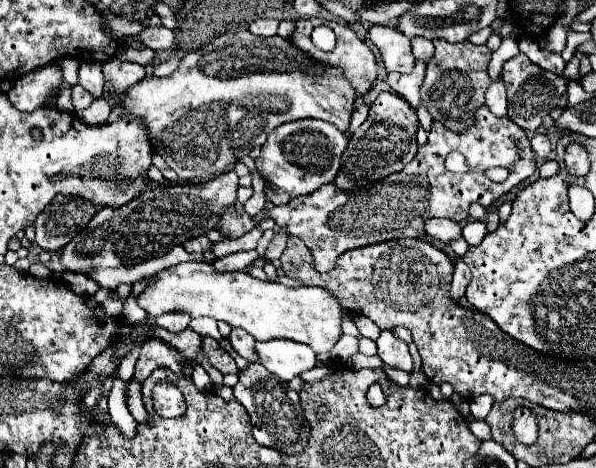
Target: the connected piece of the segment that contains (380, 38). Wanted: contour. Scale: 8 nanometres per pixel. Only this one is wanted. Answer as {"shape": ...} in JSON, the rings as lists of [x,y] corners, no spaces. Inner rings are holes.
{"shape":[[[373,25],[369,29],[369,39],[377,47],[381,61],[385,63],[385,69],[389,73],[391,71],[399,71],[399,73],[413,71],[415,57],[411,53],[411,43],[405,35],[401,35],[399,31],[395,31],[391,27]]]}

